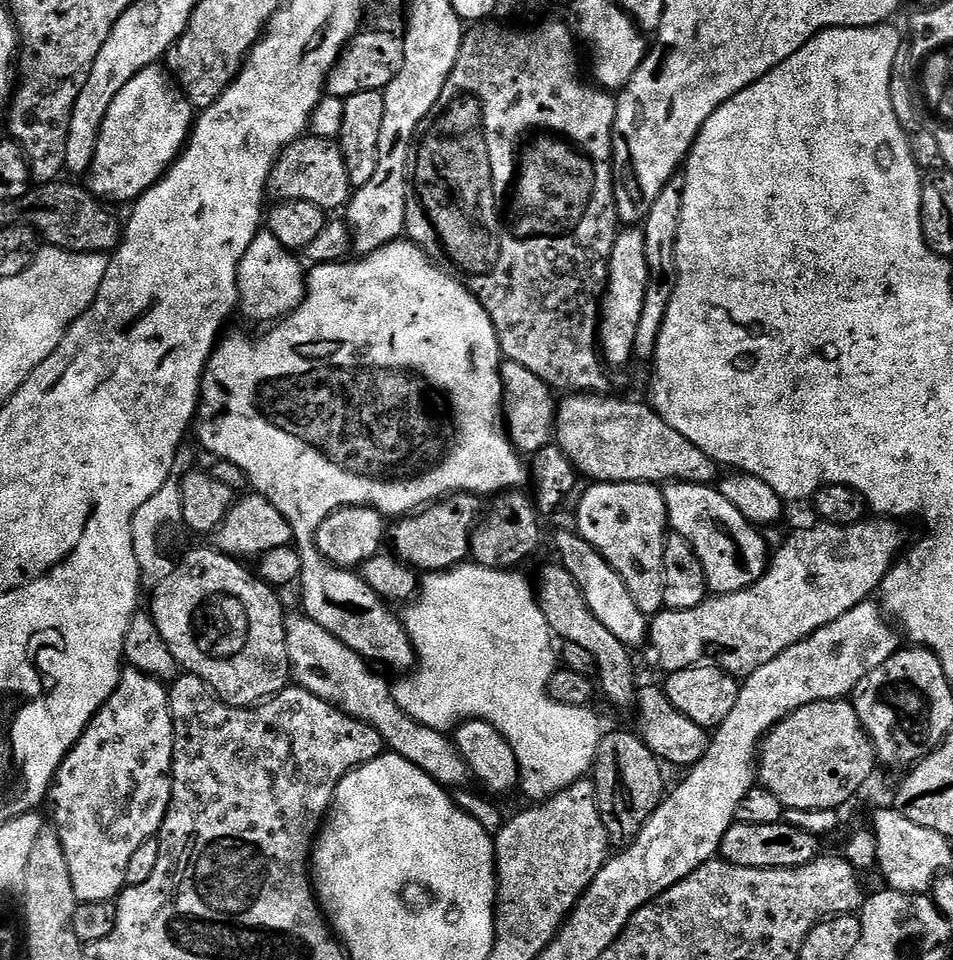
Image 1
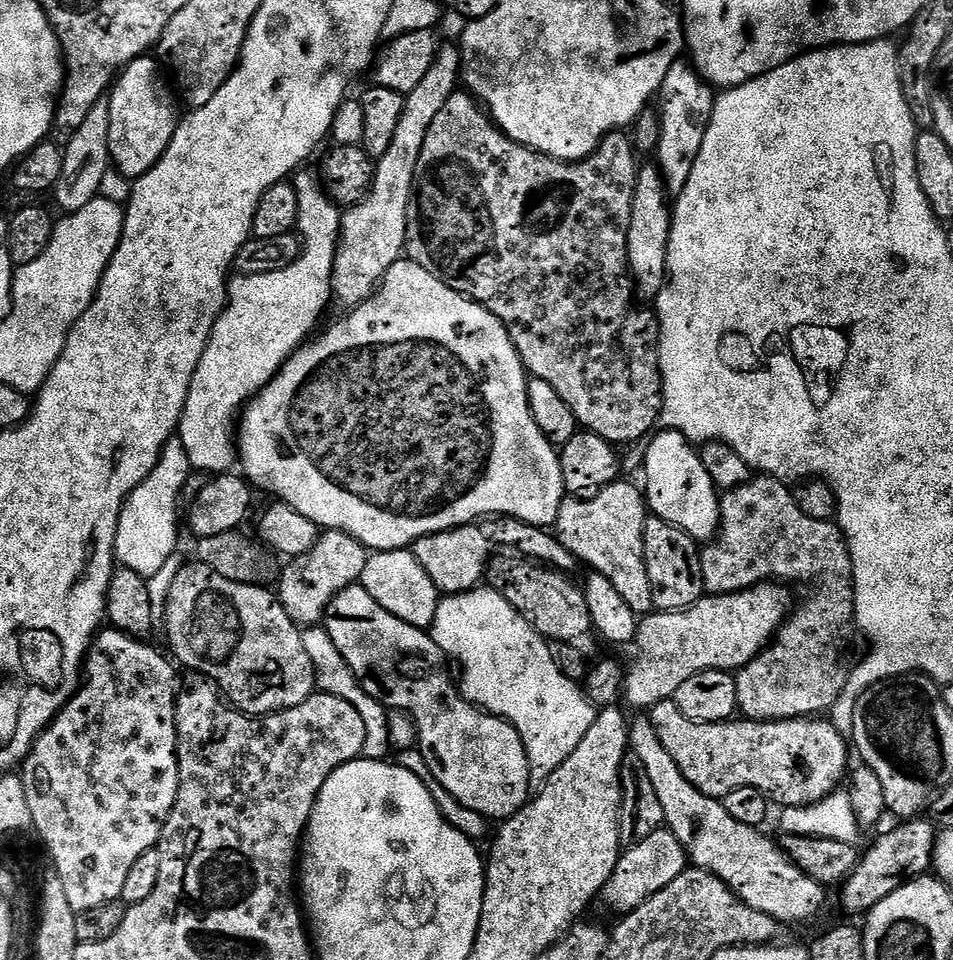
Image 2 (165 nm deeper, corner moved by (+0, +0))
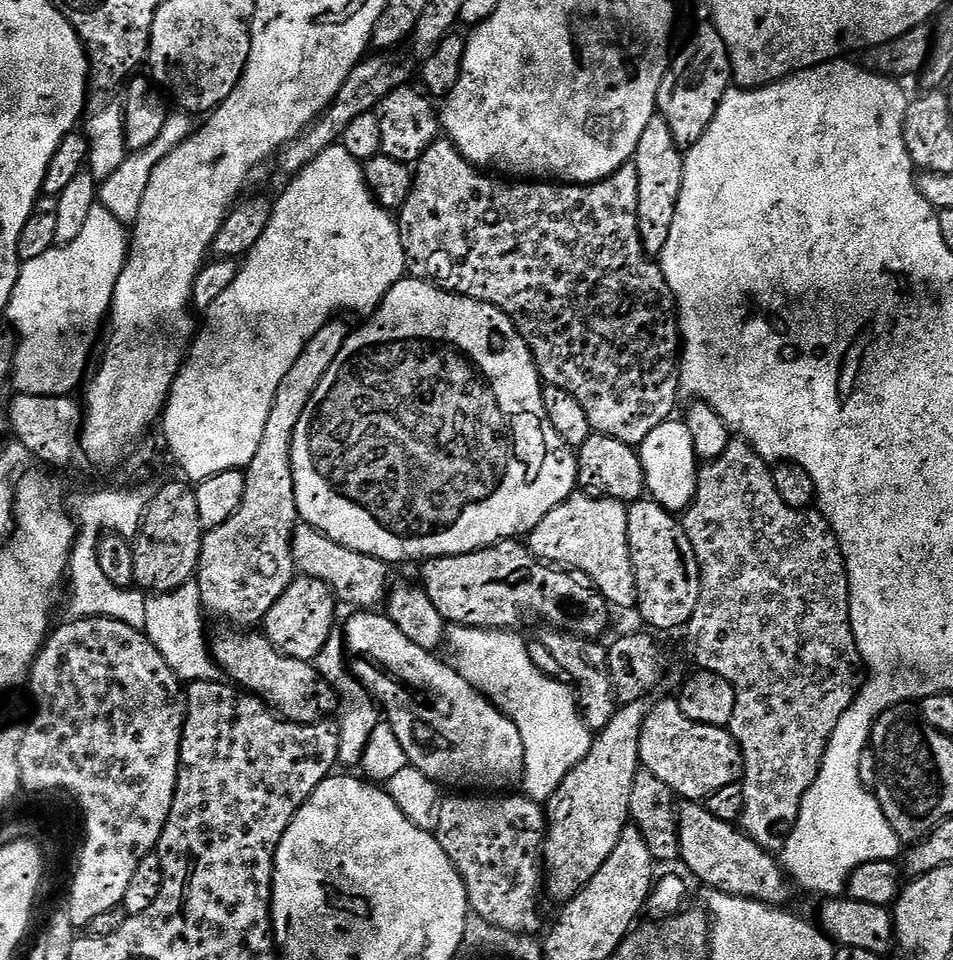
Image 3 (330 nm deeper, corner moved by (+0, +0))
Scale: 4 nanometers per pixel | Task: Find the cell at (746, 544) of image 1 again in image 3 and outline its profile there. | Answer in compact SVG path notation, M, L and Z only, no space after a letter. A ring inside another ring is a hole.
M673 418L662 422L662 426L656 427L641 444L638 446L640 461L644 467L644 482L646 492L651 499L673 514L683 514L688 511L692 500L696 497L696 487L700 478L701 465L698 463L698 457L694 450L694 438L690 438L690 430L683 419Z

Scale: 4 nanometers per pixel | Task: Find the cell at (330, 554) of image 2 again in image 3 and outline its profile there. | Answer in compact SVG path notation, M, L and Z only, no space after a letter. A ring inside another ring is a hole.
M297 575L292 585L270 606L266 618L262 621L263 635L267 636L278 651L290 658L309 662L326 646L330 634L337 627L336 607L338 601L332 587L326 581L316 577Z

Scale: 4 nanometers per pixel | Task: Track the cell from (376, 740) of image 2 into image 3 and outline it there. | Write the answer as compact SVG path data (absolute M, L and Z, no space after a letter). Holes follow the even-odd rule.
M332 631L326 646L316 655L314 663L322 678L326 678L326 682L336 691L339 711L344 711L344 724L339 725L339 767L344 770L359 769L362 754L366 754L366 746L370 743L370 734L374 734L374 730L382 723L382 709L367 686L352 673L343 631Z

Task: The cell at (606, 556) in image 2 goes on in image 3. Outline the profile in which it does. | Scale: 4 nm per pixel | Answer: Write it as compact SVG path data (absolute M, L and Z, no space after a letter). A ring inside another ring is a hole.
M573 494L554 506L554 510L550 510L550 514L546 514L546 518L542 518L542 522L527 533L526 543L537 560L583 574L599 588L609 605L616 607L617 604L630 610L636 608L636 575L628 545L628 509L622 501L601 498L596 494Z

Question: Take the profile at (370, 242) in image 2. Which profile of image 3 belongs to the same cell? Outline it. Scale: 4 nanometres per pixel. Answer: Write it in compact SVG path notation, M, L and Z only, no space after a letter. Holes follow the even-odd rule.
M333 318L326 326L322 326L322 330L318 330L318 334L310 338L302 354L298 356L298 362L294 362L290 374L282 378L278 386L278 394L270 406L270 418L266 418L266 430L262 430L262 442L258 442L258 454L254 454L254 458L244 472L246 494L242 498L242 506L238 506L234 518L230 518L222 526L205 531L204 534L198 569L203 607L209 613L212 611L214 615L221 616L224 620L233 620L236 623L233 625L244 630L259 625L266 618L270 606L274 606L274 602L278 602L278 598L286 594L286 590L298 575L292 553L292 539L298 523L294 470L292 469L292 439L306 406L314 398L314 390L318 390L318 382L322 382L326 370L334 366L334 358L338 358L338 350L342 350L342 346L348 341L350 328L340 320L343 319Z

